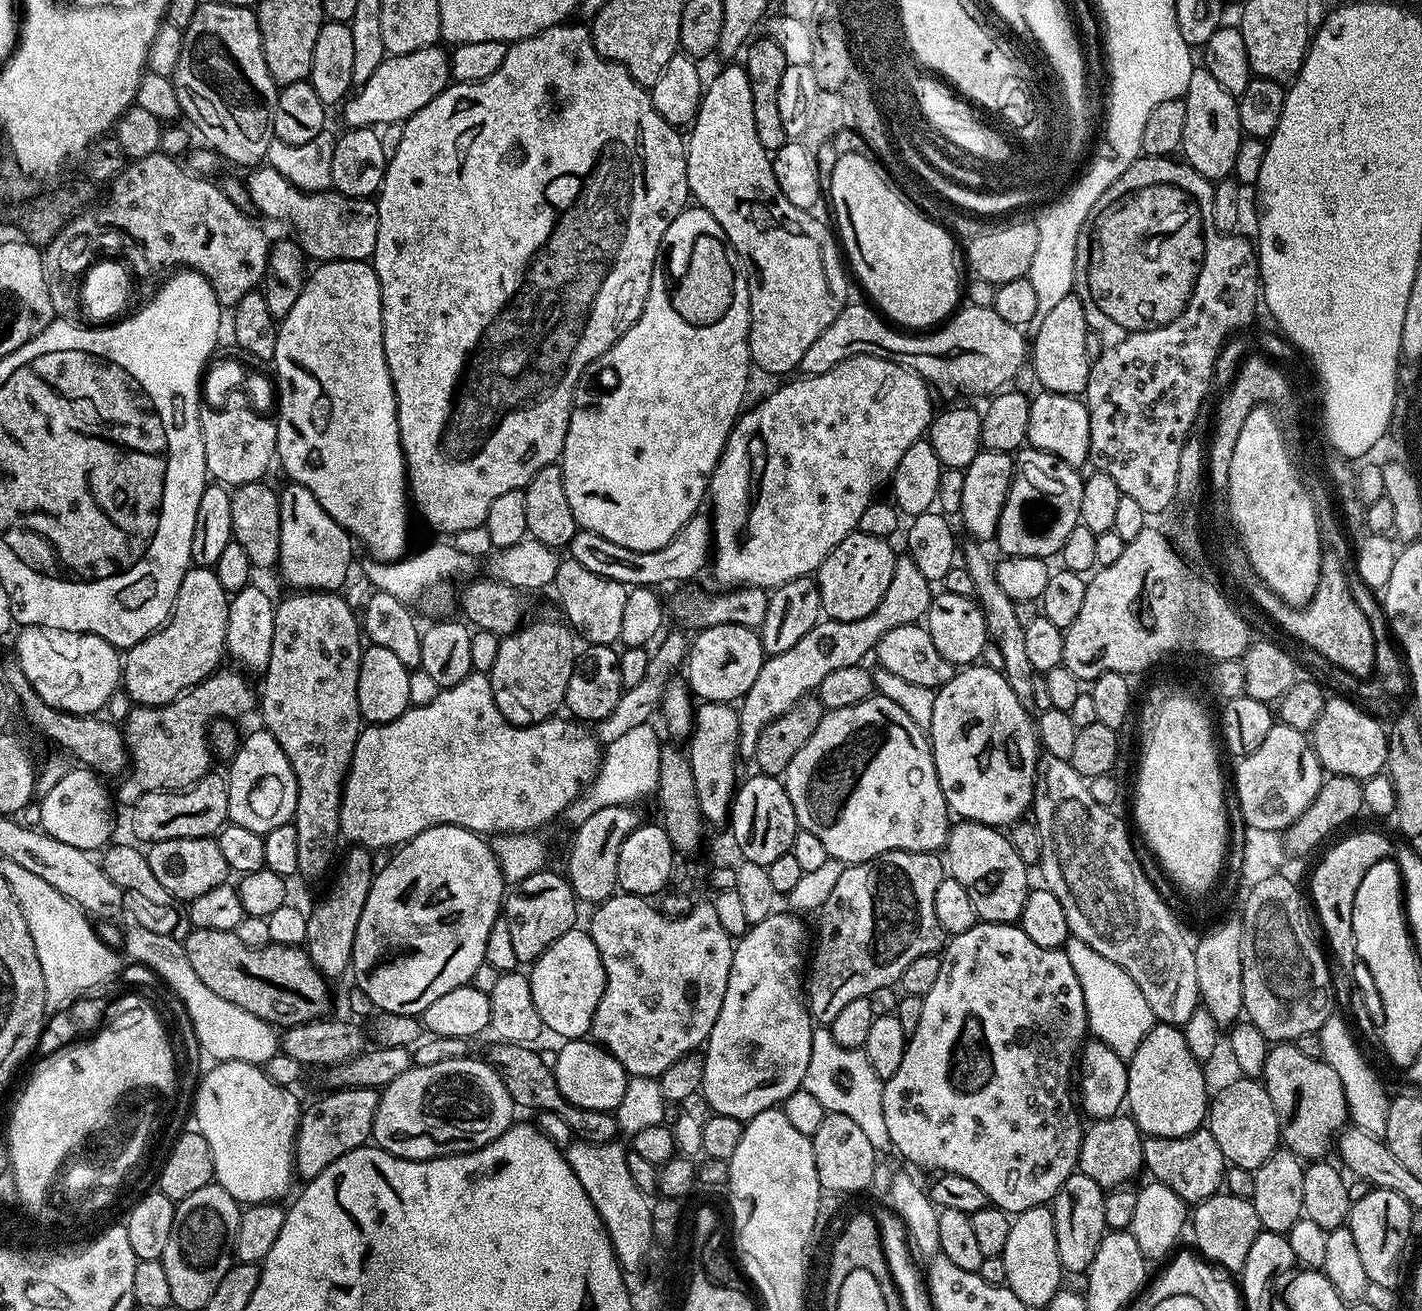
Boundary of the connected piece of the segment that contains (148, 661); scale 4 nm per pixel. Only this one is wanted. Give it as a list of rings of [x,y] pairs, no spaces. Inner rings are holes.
[[[189,567],[187,574],[182,578],[182,586],[178,586],[178,594],[172,603],[172,612],[162,627],[157,628],[142,642],[123,653],[122,688],[128,693],[129,701],[139,706],[149,704],[158,706],[178,698],[187,688],[193,688],[202,682],[217,668],[221,667],[225,659],[226,649],[226,618],[228,617],[228,601],[230,594],[218,582],[218,574],[211,568]]]

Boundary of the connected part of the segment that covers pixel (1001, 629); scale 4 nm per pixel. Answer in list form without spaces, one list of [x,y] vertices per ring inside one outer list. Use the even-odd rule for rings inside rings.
[[[980,548],[963,549],[962,560],[964,556],[964,568],[968,571],[968,576],[972,579],[972,588],[975,599],[978,601],[984,621],[988,627],[988,639],[994,645],[996,652],[1004,659],[1002,671],[1004,677],[1010,682],[1010,690],[1018,694],[1018,698],[1025,705],[1031,705],[1032,695],[1034,694],[1034,682],[1032,667],[1030,666],[1030,654],[1026,651],[1026,634],[1022,622],[1018,622],[1018,617],[1014,614],[1015,600],[1011,600],[1003,592],[1002,586],[998,586],[996,577],[996,565]]]

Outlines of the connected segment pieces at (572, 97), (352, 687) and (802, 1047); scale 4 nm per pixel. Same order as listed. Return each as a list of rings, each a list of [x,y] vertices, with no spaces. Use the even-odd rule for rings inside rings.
[[[572,23],[556,24],[554,27],[542,30],[530,38],[509,43],[506,58],[502,58],[502,66],[498,66],[498,70],[494,70],[494,74],[490,74],[490,78],[469,84],[449,83],[444,92],[438,94],[438,98],[434,98],[434,102],[422,106],[422,110],[418,110],[409,120],[403,121],[402,127],[399,129],[399,131],[401,130],[400,141],[396,144],[396,153],[394,151],[391,153],[388,168],[384,171],[384,181],[376,200],[378,242],[372,251],[370,263],[376,272],[378,286],[382,294],[382,334],[384,335],[384,349],[386,350],[386,366],[390,370],[390,378],[396,395],[398,434],[404,451],[406,488],[410,493],[410,500],[415,511],[417,508],[420,511],[421,518],[436,532],[455,534],[458,531],[471,530],[483,525],[486,514],[490,510],[490,505],[501,494],[507,494],[515,488],[521,490],[527,488],[530,478],[534,478],[534,474],[538,474],[538,470],[542,470],[542,466],[555,464],[563,457],[566,430],[570,426],[572,400],[576,396],[577,384],[587,373],[588,367],[599,356],[609,352],[618,342],[618,338],[622,338],[622,334],[626,334],[626,330],[630,330],[630,326],[635,324],[642,314],[650,290],[652,271],[662,242],[662,234],[666,234],[666,226],[670,226],[670,222],[674,222],[674,218],[678,218],[678,214],[683,212],[690,204],[688,175],[686,174],[688,153],[685,137],[673,128],[670,122],[666,122],[666,118],[662,118],[662,114],[658,114],[658,110],[654,110],[654,102],[649,89],[642,87],[638,82],[634,82],[634,78],[626,71],[624,65],[615,64],[612,60],[607,60],[605,56],[600,56],[592,41],[591,31],[585,25],[583,28],[580,24]],[[516,151],[520,151],[520,164],[516,164]]]
[[[303,590],[293,591],[292,596],[288,596],[284,601],[279,601],[276,604],[276,613],[274,614],[274,643],[270,645],[270,662],[267,666],[264,667],[262,673],[262,679],[264,679],[264,685],[259,685],[258,688],[258,713],[260,712],[260,716],[264,719],[264,724],[262,724],[263,731],[269,732],[270,734],[274,734],[274,742],[278,742],[278,746],[282,746],[282,754],[286,754],[286,758],[290,762],[290,766],[294,770],[294,778],[296,779],[296,812],[292,815],[290,823],[296,828],[296,872],[299,875],[304,875],[308,880],[320,880],[324,875],[328,872],[328,867],[332,864],[332,859],[336,856],[336,840],[338,841],[338,837],[340,836],[340,799],[342,798],[342,794],[344,793],[344,779],[348,777],[348,767],[350,766],[350,762],[352,761],[352,755],[354,754],[354,746],[358,742],[358,738],[360,737],[360,733],[362,731],[362,717],[360,714],[360,707],[358,706],[358,674],[360,673],[360,657],[362,655],[362,624],[358,619],[358,612],[351,608],[350,605],[347,604],[346,601],[340,597],[341,593],[339,591],[335,592],[306,592]]]
[[[773,911],[771,916],[763,918],[757,924],[751,925],[748,931],[735,941],[732,950],[732,965],[730,966],[730,982],[726,986],[726,998],[722,998],[722,1010],[718,1010],[718,1022],[714,1022],[714,1030],[710,1030],[706,1051],[703,1053],[705,1062],[705,1076],[702,1087],[702,1095],[708,1099],[711,1111],[717,1116],[729,1116],[742,1121],[749,1121],[752,1117],[762,1114],[762,1110],[783,1105],[784,1100],[790,1094],[797,1092],[803,1085],[803,1076],[809,1065],[811,1054],[812,1033],[814,1021],[808,1014],[806,1003],[806,988],[802,983],[802,968],[800,972],[800,951],[804,948],[804,924],[799,915],[791,911]]]

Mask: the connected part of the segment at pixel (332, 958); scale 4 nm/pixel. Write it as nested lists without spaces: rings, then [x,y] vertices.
[[[359,846],[349,847],[344,856],[344,865],[332,884],[332,889],[316,904],[316,909],[308,912],[306,926],[306,951],[314,962],[321,977],[340,976],[349,971],[352,948],[355,946],[355,932],[366,905],[368,891],[374,875],[374,856],[369,849]]]

